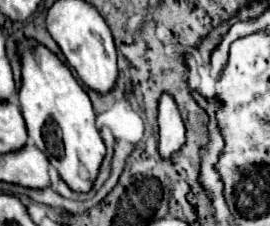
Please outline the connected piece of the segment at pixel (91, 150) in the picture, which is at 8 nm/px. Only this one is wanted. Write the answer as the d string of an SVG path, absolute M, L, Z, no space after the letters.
M24 39L18 49L22 55L20 105L28 127L28 139L48 157L50 165L60 173L62 181L72 191L88 193L106 155L106 145L96 129L92 103L70 69L44 45Z

